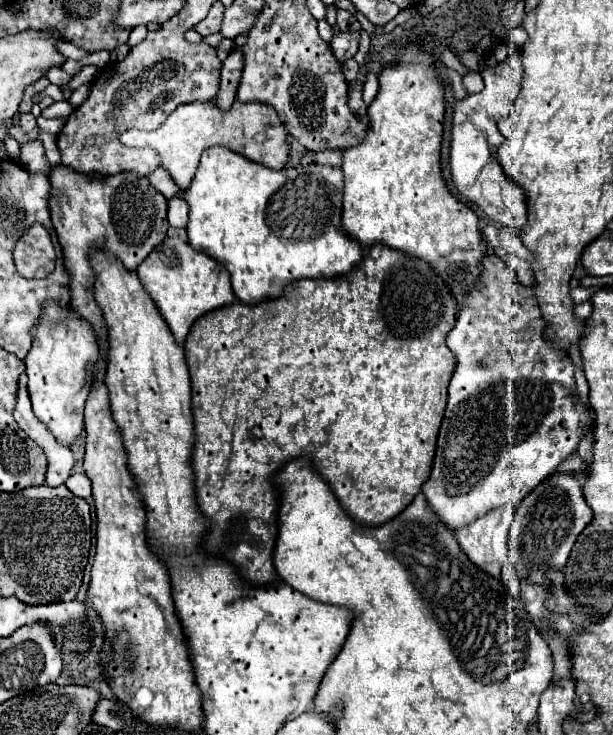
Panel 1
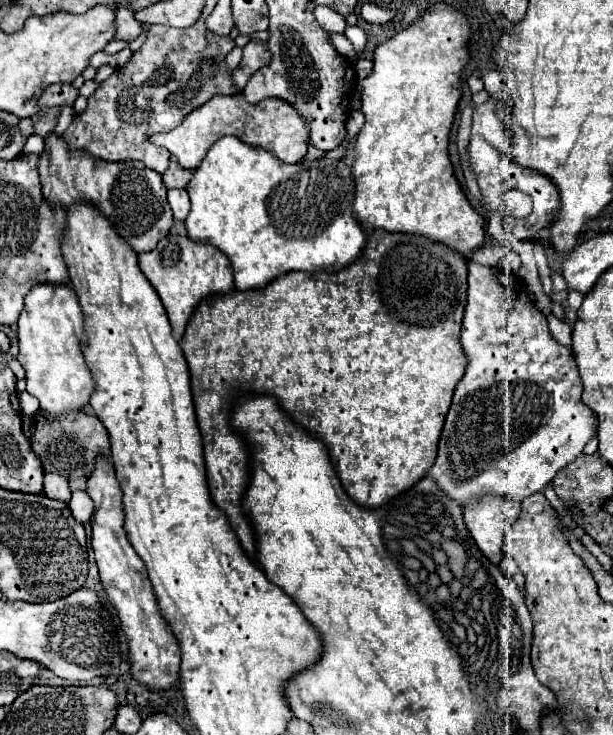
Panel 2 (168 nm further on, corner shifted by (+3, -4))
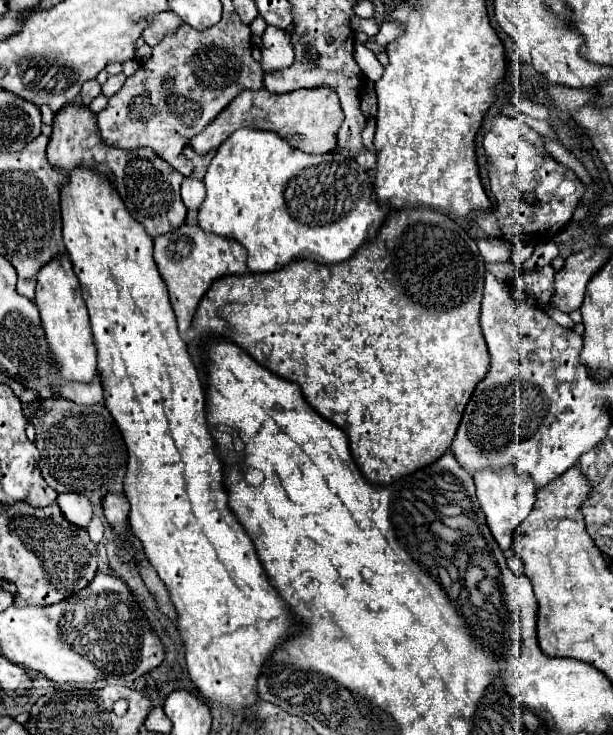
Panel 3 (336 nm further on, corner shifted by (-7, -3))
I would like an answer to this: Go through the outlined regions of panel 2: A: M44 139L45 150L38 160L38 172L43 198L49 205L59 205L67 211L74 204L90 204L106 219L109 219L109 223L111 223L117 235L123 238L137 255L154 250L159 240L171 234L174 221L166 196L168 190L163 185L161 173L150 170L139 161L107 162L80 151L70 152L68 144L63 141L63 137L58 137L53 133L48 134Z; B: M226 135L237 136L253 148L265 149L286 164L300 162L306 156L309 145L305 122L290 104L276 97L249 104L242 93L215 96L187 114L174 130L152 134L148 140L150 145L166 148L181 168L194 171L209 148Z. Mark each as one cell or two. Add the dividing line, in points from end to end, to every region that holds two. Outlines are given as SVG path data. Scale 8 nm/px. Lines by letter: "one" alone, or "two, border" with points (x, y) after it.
A: one
B: one

